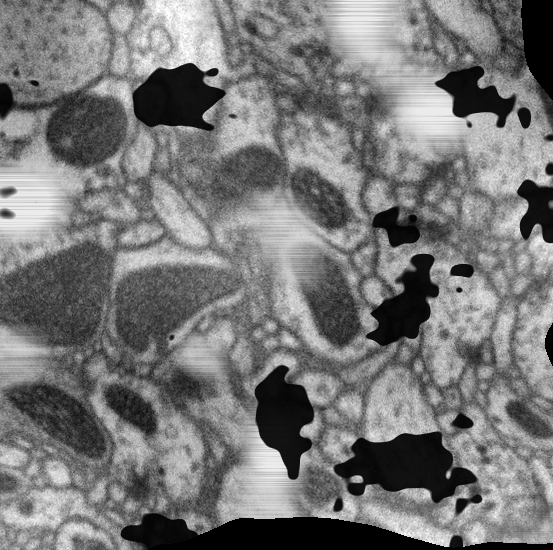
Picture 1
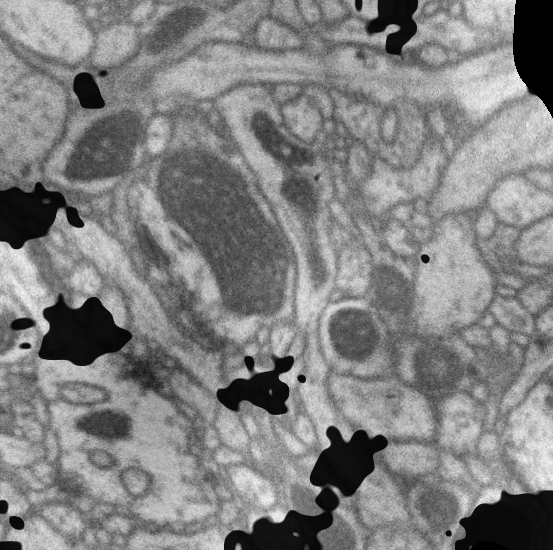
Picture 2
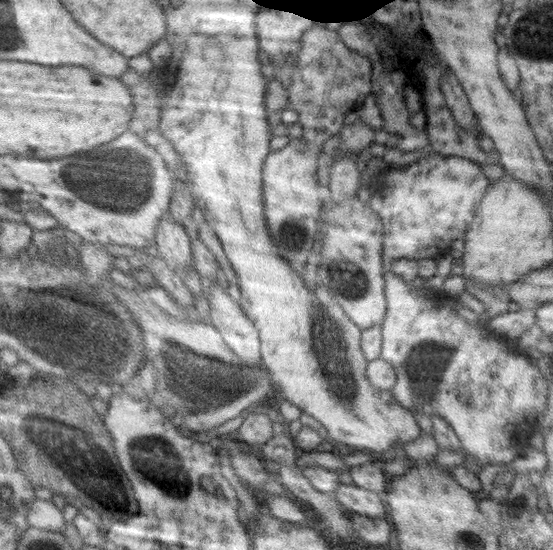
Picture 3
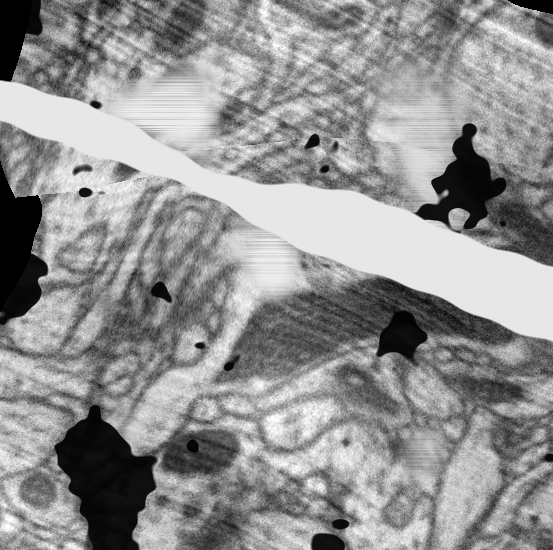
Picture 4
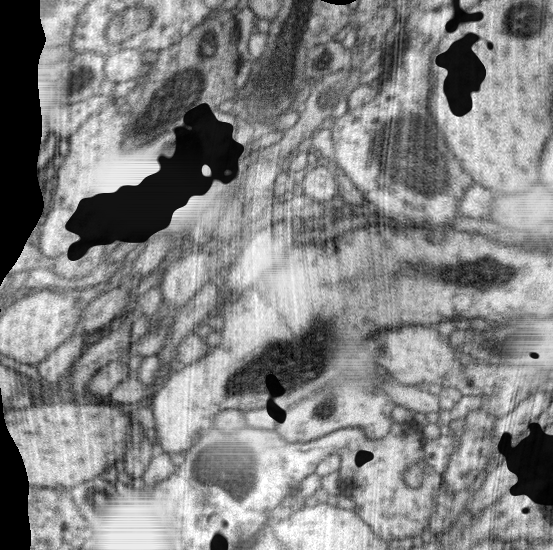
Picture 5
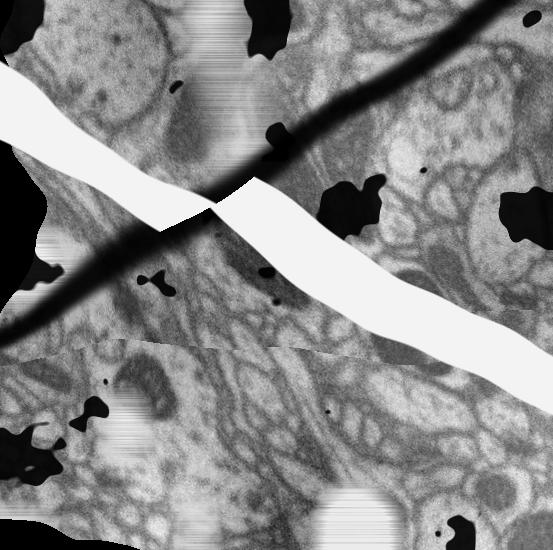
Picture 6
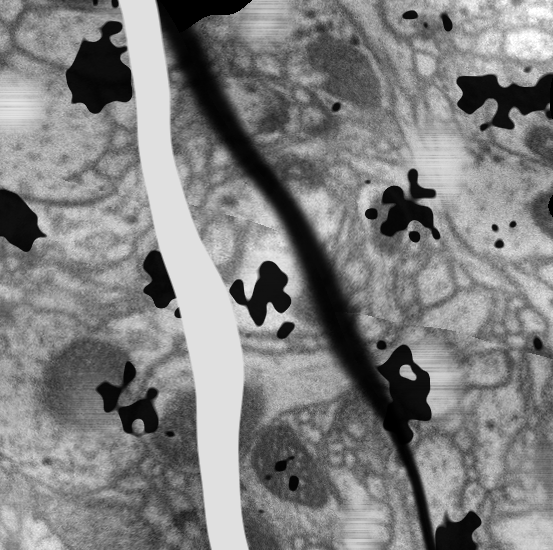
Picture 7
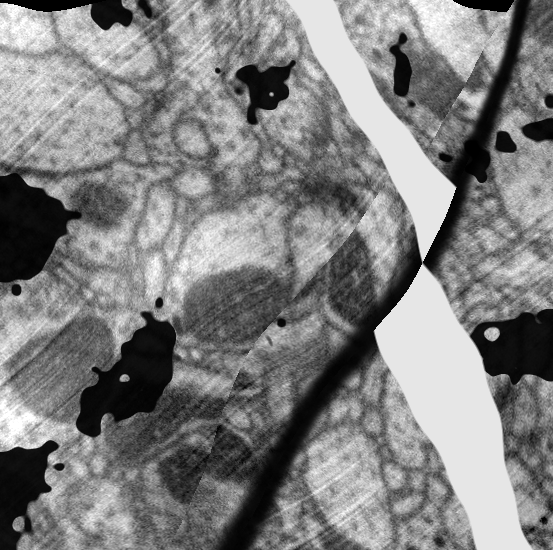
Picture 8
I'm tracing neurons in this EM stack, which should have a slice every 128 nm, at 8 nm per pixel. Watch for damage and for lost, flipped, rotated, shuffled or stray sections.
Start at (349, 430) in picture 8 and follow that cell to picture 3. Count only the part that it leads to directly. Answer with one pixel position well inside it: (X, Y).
(453, 546)

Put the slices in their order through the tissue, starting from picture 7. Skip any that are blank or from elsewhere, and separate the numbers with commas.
7, 8, 1, 3, 5, 4, 6, 2

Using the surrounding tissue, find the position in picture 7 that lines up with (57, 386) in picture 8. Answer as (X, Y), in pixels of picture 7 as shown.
(63, 408)

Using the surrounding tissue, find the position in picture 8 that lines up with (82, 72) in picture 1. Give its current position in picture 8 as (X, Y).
(85, 148)

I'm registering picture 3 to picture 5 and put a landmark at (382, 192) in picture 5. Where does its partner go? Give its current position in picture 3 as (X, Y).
(154, 194)

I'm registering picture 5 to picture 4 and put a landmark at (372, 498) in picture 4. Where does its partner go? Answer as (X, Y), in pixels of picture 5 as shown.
(380, 465)

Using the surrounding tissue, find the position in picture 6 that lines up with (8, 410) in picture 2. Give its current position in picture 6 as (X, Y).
(48, 371)

